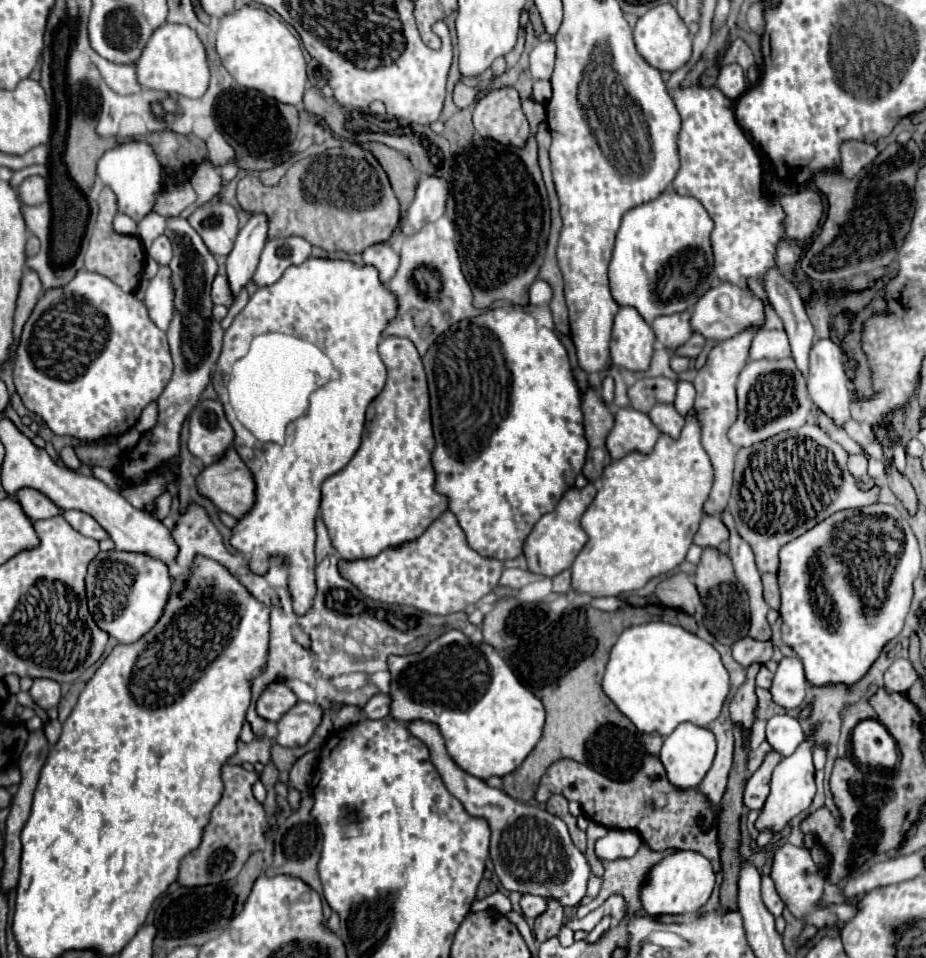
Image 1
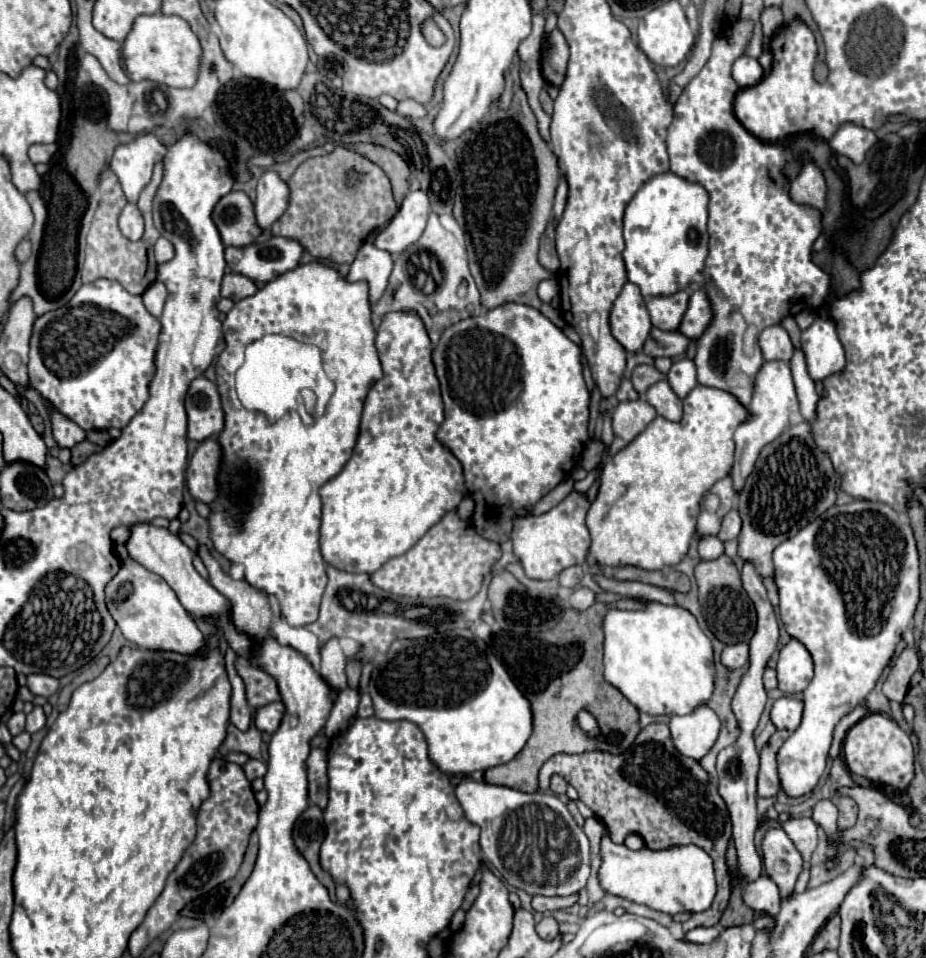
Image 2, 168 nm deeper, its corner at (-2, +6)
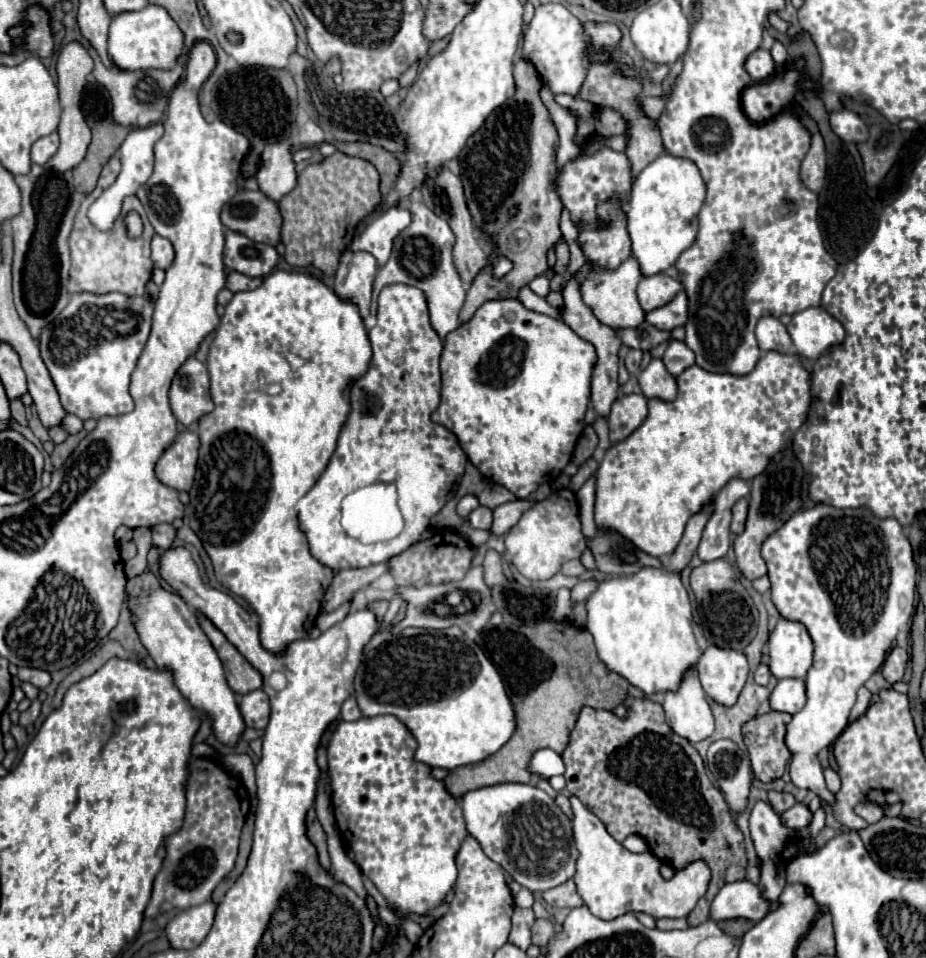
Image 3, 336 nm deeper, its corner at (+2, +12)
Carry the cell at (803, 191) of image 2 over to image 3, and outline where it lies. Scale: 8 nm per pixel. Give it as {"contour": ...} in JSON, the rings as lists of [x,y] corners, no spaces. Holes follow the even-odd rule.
{"contour":[[[818,132],[812,136],[812,146],[802,160],[800,178],[802,178],[804,186],[812,192],[820,192],[822,186],[824,186],[824,180],[826,180],[826,152],[824,152],[824,140]]]}

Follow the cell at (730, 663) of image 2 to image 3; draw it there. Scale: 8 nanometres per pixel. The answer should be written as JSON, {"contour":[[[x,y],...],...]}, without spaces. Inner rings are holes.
{"contour":[[[708,646],[698,660],[698,678],[704,692],[720,704],[734,704],[748,676],[744,652]]]}

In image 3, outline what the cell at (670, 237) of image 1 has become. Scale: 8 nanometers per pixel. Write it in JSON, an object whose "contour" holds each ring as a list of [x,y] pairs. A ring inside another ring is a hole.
{"contour":[[[664,152],[648,164],[632,184],[626,208],[632,256],[640,264],[642,276],[666,272],[676,264],[680,252],[692,246],[698,234],[698,210],[706,196],[706,184],[692,160],[676,158]]]}

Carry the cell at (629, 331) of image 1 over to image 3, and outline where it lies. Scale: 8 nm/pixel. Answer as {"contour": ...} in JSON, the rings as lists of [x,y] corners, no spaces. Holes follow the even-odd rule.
{"contour":[[[628,258],[624,264],[620,264],[620,268],[606,270],[606,272],[598,272],[598,270],[592,270],[590,266],[584,266],[578,272],[578,280],[582,284],[584,302],[592,308],[592,312],[602,324],[614,330],[620,330],[620,328],[638,328],[644,322],[646,314],[640,308],[640,302],[636,298],[636,286],[642,280],[642,274],[634,258]]]}

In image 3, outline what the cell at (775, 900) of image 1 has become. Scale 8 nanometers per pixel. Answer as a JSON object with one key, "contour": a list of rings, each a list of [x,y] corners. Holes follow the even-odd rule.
{"contour":[[[738,880],[726,884],[716,900],[712,902],[712,920],[728,918],[750,918],[754,922],[762,920],[770,912],[770,900],[762,896],[762,890],[750,880]]]}

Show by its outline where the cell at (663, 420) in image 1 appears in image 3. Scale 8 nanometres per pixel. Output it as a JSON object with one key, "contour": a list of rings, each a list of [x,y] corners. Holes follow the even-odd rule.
{"contour":[[[654,358],[638,376],[638,384],[646,398],[672,402],[676,398],[676,380],[668,374],[662,360]]]}

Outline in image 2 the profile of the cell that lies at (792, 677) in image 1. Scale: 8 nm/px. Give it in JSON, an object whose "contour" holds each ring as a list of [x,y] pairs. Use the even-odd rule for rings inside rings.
{"contour":[[[790,638],[790,642],[780,650],[776,672],[780,682],[778,688],[784,694],[798,694],[808,686],[814,676],[814,662],[800,640]]]}

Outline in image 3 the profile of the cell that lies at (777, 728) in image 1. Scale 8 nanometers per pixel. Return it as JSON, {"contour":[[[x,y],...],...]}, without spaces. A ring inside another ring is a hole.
{"contour":[[[778,680],[770,696],[772,710],[786,714],[800,712],[804,708],[804,702],[806,702],[804,680]]]}

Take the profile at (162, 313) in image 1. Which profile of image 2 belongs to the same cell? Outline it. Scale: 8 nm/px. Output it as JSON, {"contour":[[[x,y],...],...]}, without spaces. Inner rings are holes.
{"contour":[[[156,280],[156,282],[142,294],[142,300],[144,300],[146,310],[148,310],[152,316],[160,318],[162,308],[164,308],[164,302],[166,302],[166,286],[164,286],[160,280]]]}

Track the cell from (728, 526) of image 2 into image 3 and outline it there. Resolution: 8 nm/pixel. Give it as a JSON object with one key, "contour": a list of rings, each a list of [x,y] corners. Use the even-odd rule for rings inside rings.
{"contour":[[[742,498],[734,504],[732,508],[732,524],[730,524],[730,530],[734,534],[740,534],[744,532],[744,522],[746,522],[746,512],[748,512],[748,500]]]}

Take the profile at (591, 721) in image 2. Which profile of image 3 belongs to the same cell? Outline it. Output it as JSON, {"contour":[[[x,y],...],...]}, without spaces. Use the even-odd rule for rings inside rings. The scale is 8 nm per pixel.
{"contour":[[[628,698],[626,706],[630,708],[626,720],[620,720],[608,710],[596,710],[590,706],[584,706],[580,710],[578,722],[570,736],[570,744],[562,754],[566,764],[564,778],[570,794],[578,796],[582,804],[602,820],[602,824],[614,840],[624,842],[630,834],[638,834],[646,840],[650,850],[662,862],[674,868],[682,868],[684,864],[696,858],[702,858],[710,866],[712,880],[708,892],[688,914],[688,924],[698,926],[710,918],[710,906],[720,888],[746,876],[744,836],[736,826],[734,816],[730,814],[722,792],[706,776],[706,768],[700,754],[688,740],[672,732],[672,728],[664,720],[662,706],[646,698]]]}

